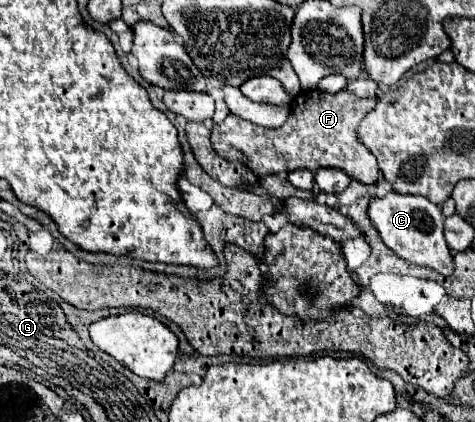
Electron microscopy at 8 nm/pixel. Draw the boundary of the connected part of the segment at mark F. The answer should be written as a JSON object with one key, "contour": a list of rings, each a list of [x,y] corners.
{"contour":[[[303,90],[291,102],[287,122],[279,128],[263,128],[235,114],[229,114],[211,132],[213,148],[225,160],[241,160],[253,170],[257,178],[277,172],[293,172],[297,168],[307,168],[317,172],[319,168],[331,166],[343,170],[349,178],[361,184],[373,184],[379,178],[379,166],[375,156],[363,148],[357,140],[357,126],[365,114],[375,108],[375,98],[359,98],[351,92],[327,94],[319,90]]]}

